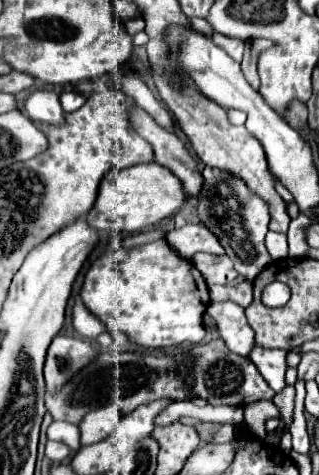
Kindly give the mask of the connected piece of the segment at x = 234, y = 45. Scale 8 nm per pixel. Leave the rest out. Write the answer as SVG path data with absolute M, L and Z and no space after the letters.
M213 33L211 39L213 39L215 45L223 47L223 49L227 51L229 57L233 57L233 59L241 59L241 57L243 57L243 47L245 47L243 41L239 41L239 39L231 39L231 37L225 37L225 35L221 35L221 33Z

